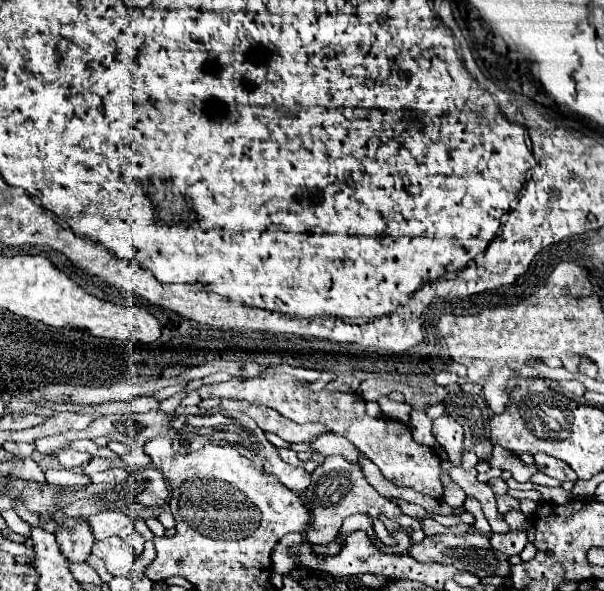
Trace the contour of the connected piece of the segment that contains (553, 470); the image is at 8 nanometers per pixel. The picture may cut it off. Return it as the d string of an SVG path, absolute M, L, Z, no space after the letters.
M535 454L535 464L539 466L541 472L545 472L547 476L565 482L565 480L577 480L575 472L569 468L569 464L565 464L563 460L557 460L553 456L547 454Z

